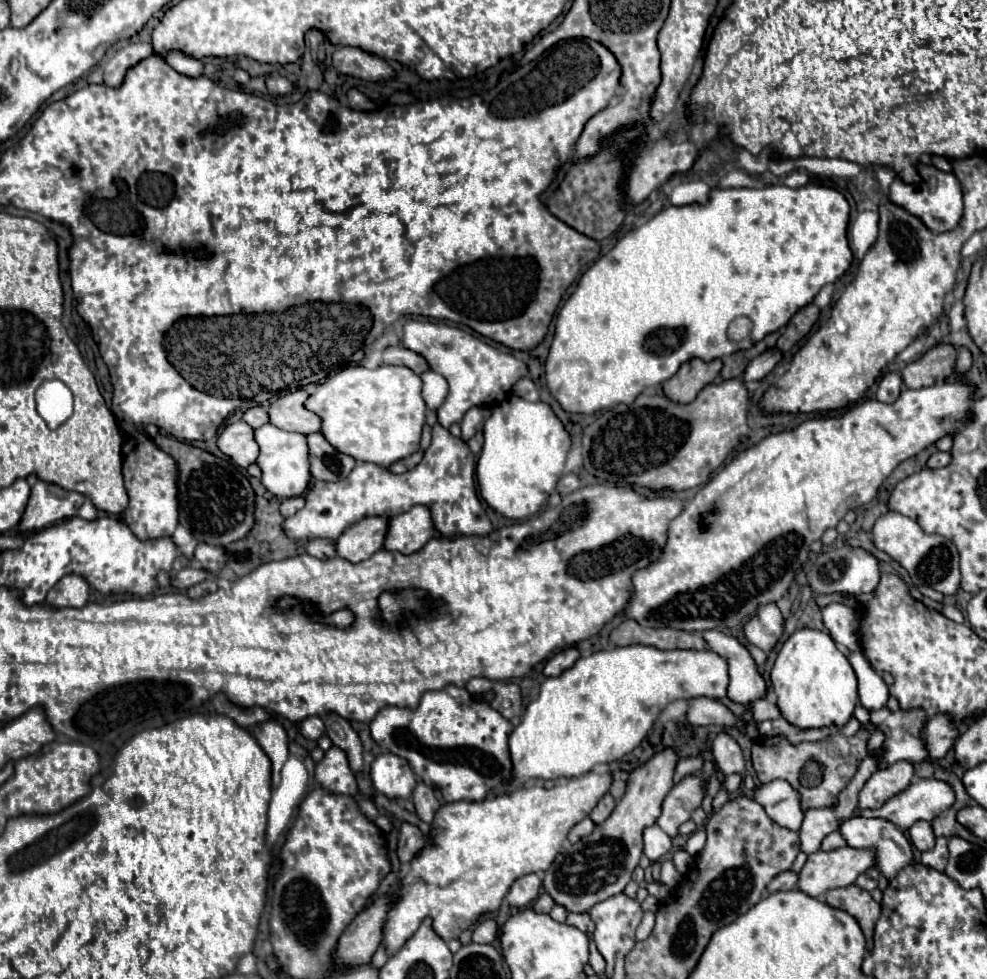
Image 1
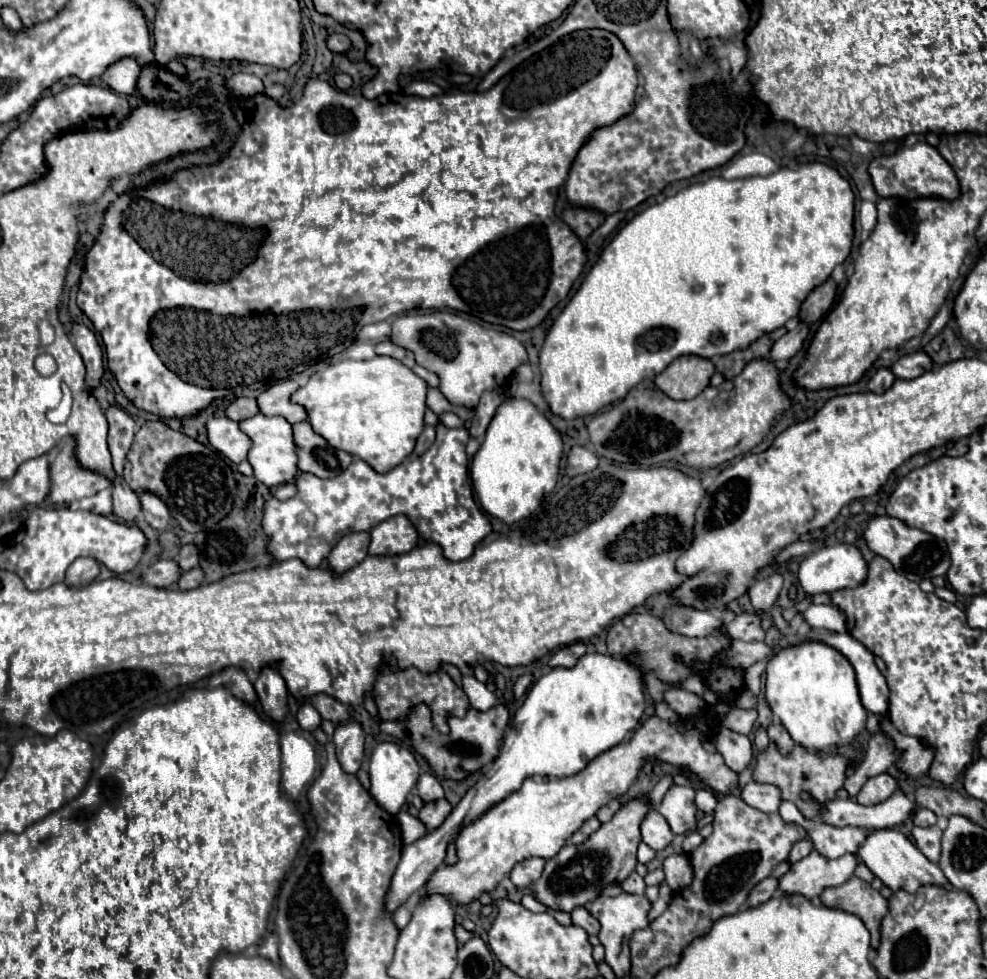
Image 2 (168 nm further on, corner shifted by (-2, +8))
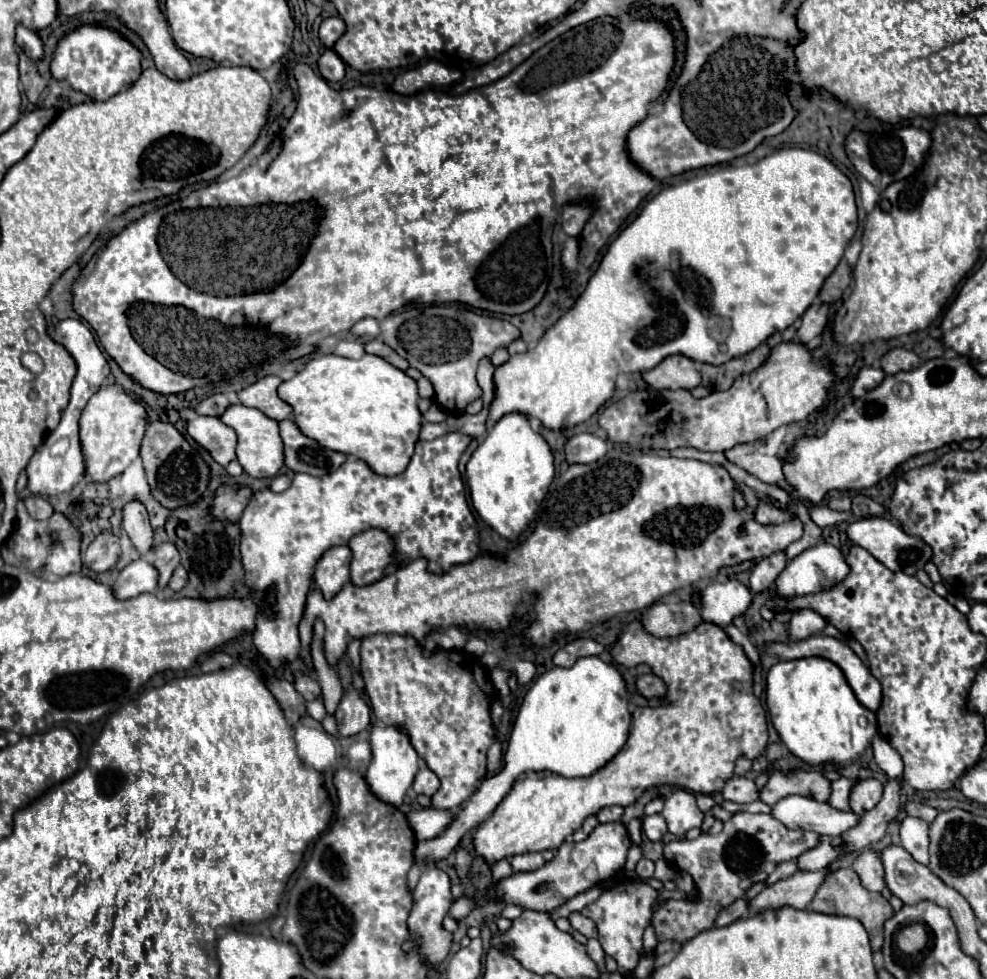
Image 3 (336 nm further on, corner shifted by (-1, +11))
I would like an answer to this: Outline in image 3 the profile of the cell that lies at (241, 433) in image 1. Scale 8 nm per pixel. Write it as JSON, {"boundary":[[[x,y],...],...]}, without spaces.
{"boundary":[[[193,417],[187,421],[187,433],[205,447],[219,465],[227,467],[227,463],[235,459],[237,435],[219,417]]]}

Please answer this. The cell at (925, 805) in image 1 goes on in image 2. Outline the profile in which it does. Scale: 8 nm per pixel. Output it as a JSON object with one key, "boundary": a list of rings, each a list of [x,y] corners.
{"boundary":[[[898,790],[888,800],[874,806],[862,806],[852,798],[836,798],[820,812],[820,820],[832,826],[858,826],[866,830],[894,828],[908,820],[916,808],[916,800],[908,798],[904,792]]]}

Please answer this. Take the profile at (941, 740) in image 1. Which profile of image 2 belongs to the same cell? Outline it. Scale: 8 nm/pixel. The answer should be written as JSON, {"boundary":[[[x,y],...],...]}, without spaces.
{"boundary":[[[888,716],[880,718],[880,726],[882,726],[882,732],[896,742],[896,748],[902,750],[902,758],[898,760],[900,770],[904,770],[914,778],[920,778],[924,772],[928,772],[932,764],[932,748],[924,748],[924,744],[920,744],[916,736],[898,734],[896,728],[892,728],[892,724],[888,722]]]}

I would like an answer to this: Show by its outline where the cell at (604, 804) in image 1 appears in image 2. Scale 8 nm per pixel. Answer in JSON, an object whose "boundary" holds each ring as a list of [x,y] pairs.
{"boundary":[[[610,800],[604,808],[600,808],[598,810],[598,814],[596,814],[596,818],[600,820],[600,822],[608,822],[614,814],[616,814],[616,810],[620,808],[620,802],[618,800]]]}

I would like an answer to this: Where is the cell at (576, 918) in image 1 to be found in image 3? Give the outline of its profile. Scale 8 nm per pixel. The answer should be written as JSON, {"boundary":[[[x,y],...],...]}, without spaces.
{"boundary":[[[571,913],[571,915],[569,915],[569,921],[571,921],[571,927],[573,927],[575,931],[579,931],[581,935],[585,935],[587,939],[597,937],[597,927],[595,927],[595,923],[593,923],[591,919],[583,917],[581,913]]]}

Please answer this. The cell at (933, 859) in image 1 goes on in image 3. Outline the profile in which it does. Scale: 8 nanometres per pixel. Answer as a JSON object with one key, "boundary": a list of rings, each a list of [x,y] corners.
{"boundary":[[[905,817],[901,821],[901,847],[921,865],[929,865],[929,823],[917,817]]]}

